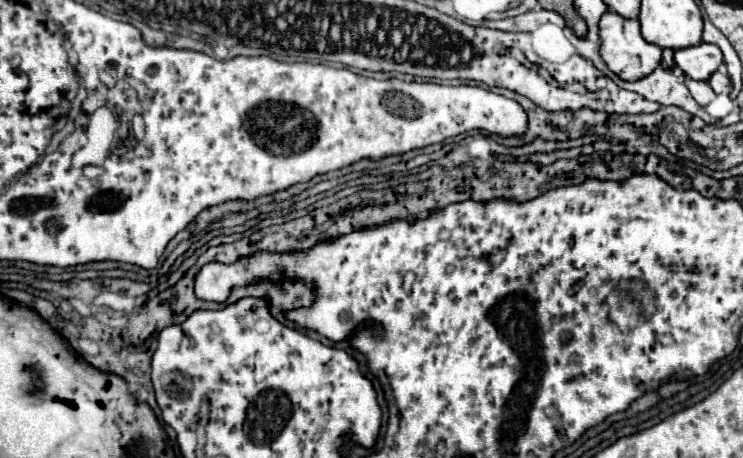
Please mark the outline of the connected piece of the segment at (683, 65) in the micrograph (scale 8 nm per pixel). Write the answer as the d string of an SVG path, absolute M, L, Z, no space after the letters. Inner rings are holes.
M700 43L696 47L678 49L674 53L676 65L696 81L708 81L710 75L724 63L722 51L712 43Z

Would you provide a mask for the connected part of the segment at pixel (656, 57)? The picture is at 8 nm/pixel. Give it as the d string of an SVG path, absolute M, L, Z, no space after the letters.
M606 11L600 19L600 55L606 61L606 65L624 81L638 81L646 75L650 75L662 59L662 47L644 41L640 35L640 23L638 19L624 19L618 13Z

